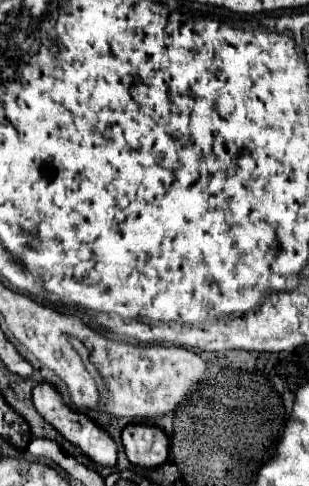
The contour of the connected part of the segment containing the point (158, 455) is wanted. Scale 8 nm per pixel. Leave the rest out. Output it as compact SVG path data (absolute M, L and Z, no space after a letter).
M129 424L123 430L123 448L133 466L157 468L165 464L169 454L169 440L161 428L145 424Z

